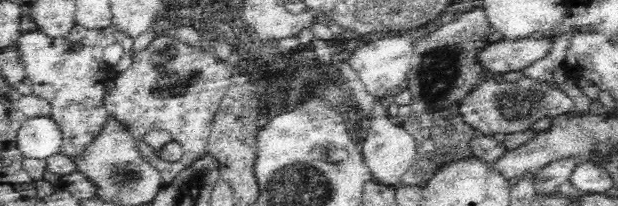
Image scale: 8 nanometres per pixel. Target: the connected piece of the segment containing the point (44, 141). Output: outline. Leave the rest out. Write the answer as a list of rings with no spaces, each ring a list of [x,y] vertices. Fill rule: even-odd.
[[[52,116],[29,117],[17,134],[17,144],[27,158],[51,158],[61,153],[65,135]]]

